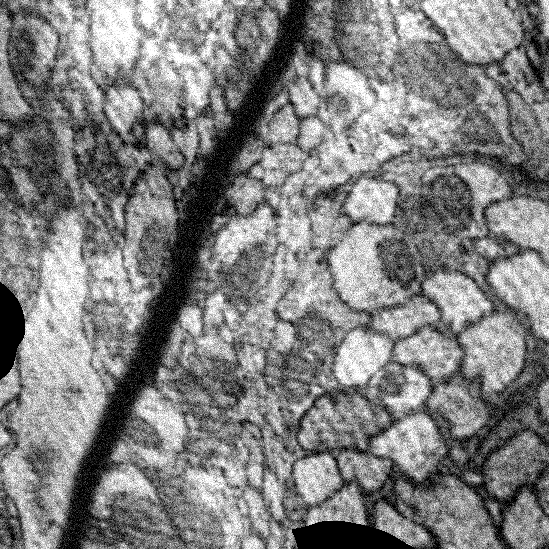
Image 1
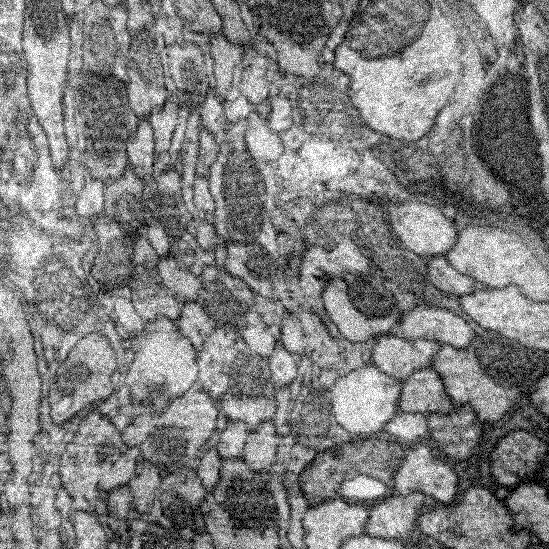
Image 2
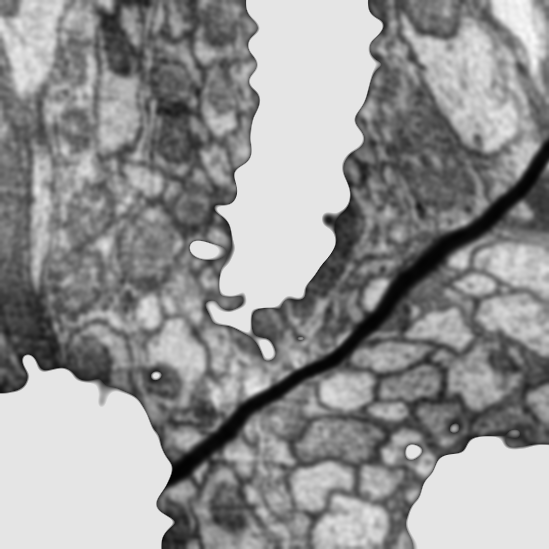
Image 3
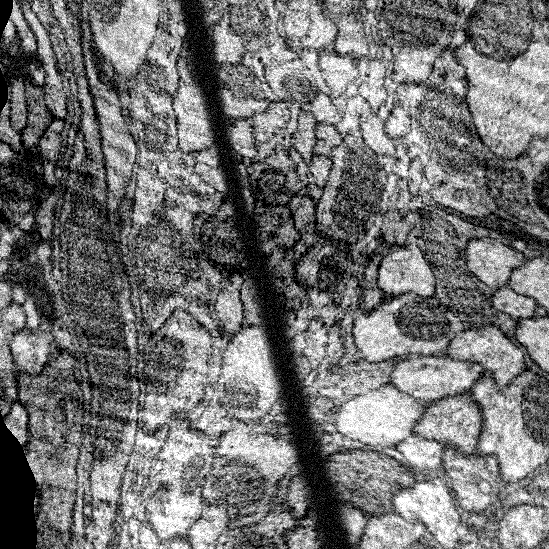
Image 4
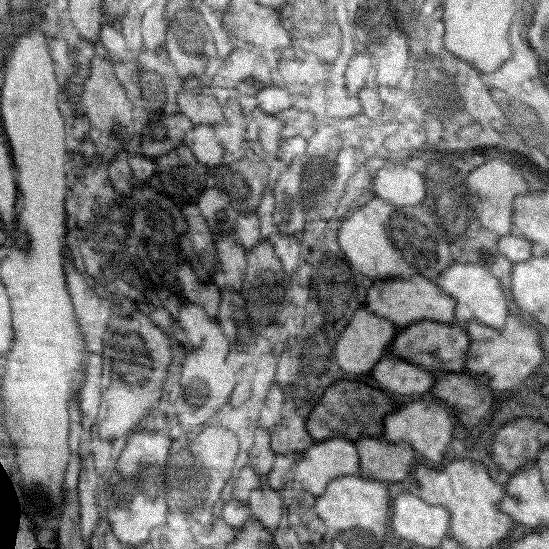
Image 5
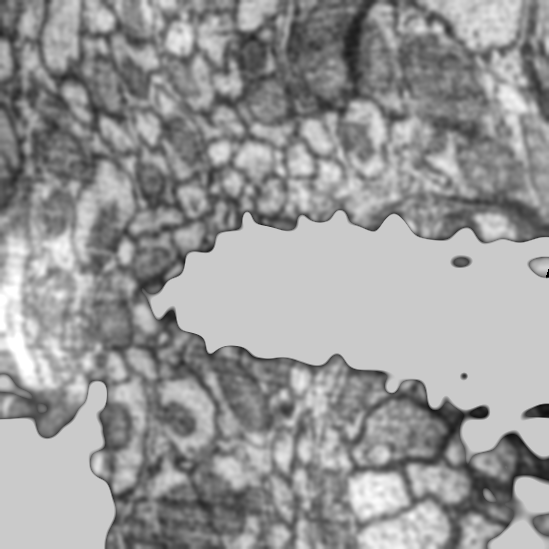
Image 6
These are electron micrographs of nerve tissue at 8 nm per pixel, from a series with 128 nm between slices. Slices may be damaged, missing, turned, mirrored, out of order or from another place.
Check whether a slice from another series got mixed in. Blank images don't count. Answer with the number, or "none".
none

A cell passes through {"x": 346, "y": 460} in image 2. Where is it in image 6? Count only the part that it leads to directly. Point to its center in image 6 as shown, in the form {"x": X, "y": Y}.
{"x": 399, "y": 422}

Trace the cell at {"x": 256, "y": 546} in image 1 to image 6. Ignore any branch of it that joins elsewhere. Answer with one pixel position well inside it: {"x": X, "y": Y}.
{"x": 279, "y": 535}

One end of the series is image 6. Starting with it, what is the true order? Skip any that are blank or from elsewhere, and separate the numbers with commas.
6, 1, 5, 3, 4, 2

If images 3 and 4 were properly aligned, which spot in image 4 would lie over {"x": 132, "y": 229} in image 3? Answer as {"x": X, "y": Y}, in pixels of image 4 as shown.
{"x": 211, "y": 234}

